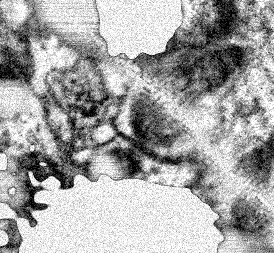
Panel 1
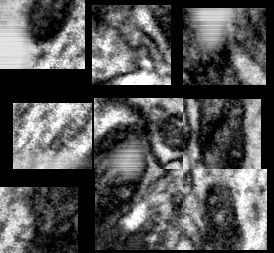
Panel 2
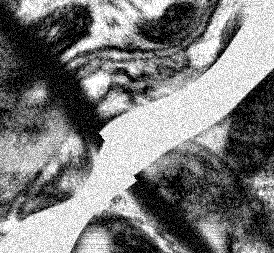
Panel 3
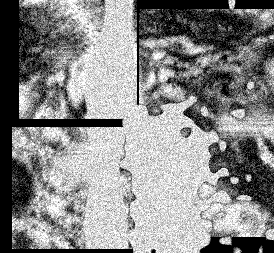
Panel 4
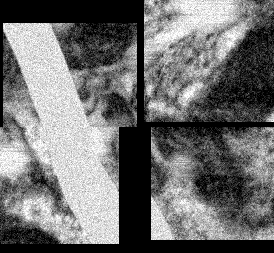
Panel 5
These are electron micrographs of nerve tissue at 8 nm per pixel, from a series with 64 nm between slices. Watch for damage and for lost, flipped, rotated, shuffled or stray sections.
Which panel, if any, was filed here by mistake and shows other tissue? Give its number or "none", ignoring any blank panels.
none

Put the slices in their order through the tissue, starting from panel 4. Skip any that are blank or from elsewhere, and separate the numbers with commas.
4, 2, 3, 1, 5

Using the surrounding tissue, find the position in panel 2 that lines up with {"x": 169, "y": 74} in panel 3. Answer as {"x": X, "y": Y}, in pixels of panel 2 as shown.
{"x": 179, "y": 205}

